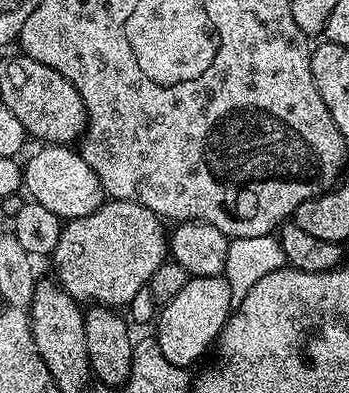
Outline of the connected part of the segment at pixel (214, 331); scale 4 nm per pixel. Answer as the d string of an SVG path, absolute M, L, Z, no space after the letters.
M188 276L185 287L173 295L158 310L157 324L159 330L153 333L161 347L161 355L169 359L169 363L180 367L191 367L191 364L218 342L219 334L227 326L227 318L233 312L233 298L227 278Z

